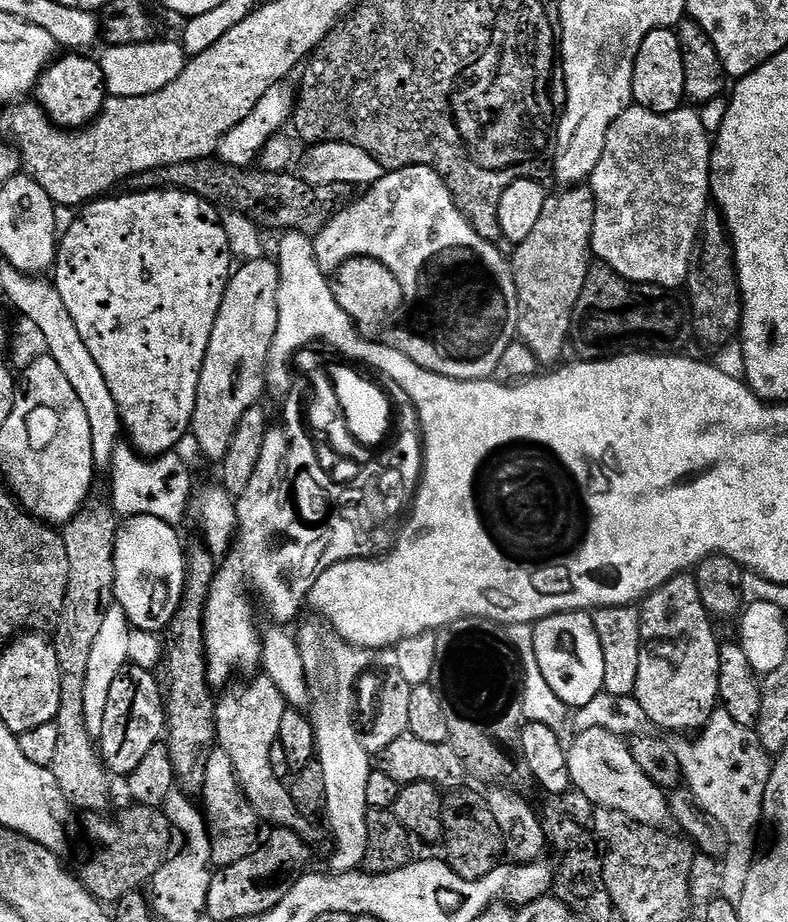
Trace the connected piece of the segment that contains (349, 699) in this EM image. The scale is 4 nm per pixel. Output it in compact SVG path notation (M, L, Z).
M311 618L312 620L306 621L300 628L300 630L296 632L297 644L299 646L299 653L302 654L302 662L303 662L303 670L306 672L307 678L307 690L308 690L308 717L314 726L315 730L315 740L316 740L316 750L317 755L316 758L320 762L322 766L323 773L325 775L325 783L326 783L326 808L324 811L324 818L328 820L328 826L332 832L332 836L334 838L334 848L332 850L332 854L330 856L330 868L329 871L331 873L338 872L352 872L356 869L359 869L364 862L365 854L366 854L366 845L369 842L369 826L368 826L368 814L369 814L369 806L366 802L367 795L367 779L370 778L370 774L374 770L374 762L371 756L371 753L368 753L363 744L363 739L361 738L360 733L358 734L356 730L356 720L354 718L356 714L356 684L358 682L358 678L363 674L364 670L368 666L368 656L369 653L363 648L356 648L350 643L346 643L346 641L339 635L332 627L329 626L327 621L321 620L319 618Z

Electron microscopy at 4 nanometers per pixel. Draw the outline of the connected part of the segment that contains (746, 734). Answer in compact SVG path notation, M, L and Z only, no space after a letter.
M717 708L707 726L694 739L671 735L668 744L681 766L683 781L693 801L705 814L722 826L727 850L722 857L723 884L721 899L740 904L747 875L756 859L756 826L763 821L766 786L772 773L772 758L765 751L753 727L742 726L728 711Z

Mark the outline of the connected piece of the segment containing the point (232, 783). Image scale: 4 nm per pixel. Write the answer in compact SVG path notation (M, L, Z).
M218 746L213 748L209 761L206 762L202 802L202 812L212 839L212 864L217 869L222 869L234 862L242 862L242 858L246 858L258 846L261 825L250 802L244 797L244 791L240 789L240 783L234 774L234 762L230 762L230 758Z

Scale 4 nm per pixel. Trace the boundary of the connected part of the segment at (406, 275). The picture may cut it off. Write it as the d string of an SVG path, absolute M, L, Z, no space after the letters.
M411 164L408 168L385 171L384 176L377 184L369 184L366 190L361 192L364 193L349 208L341 207L332 217L331 222L314 237L314 254L320 269L326 274L335 274L339 270L340 264L349 260L351 256L369 256L382 262L382 266L386 266L386 270L390 270L390 274L394 274L394 278L398 278L398 286L402 286L410 312L412 308L412 329L409 330L404 344L402 343L402 351L414 362L418 362L418 366L422 366L427 372L442 374L446 378L454 378L455 380L487 380L492 378L496 365L501 361L502 354L506 353L506 348L517 339L516 321L520 319L518 302L516 301L516 283L512 277L509 257L503 256L496 249L499 247L493 241L482 239L472 229L472 223L458 210L448 185L433 168L427 168L421 164Z

